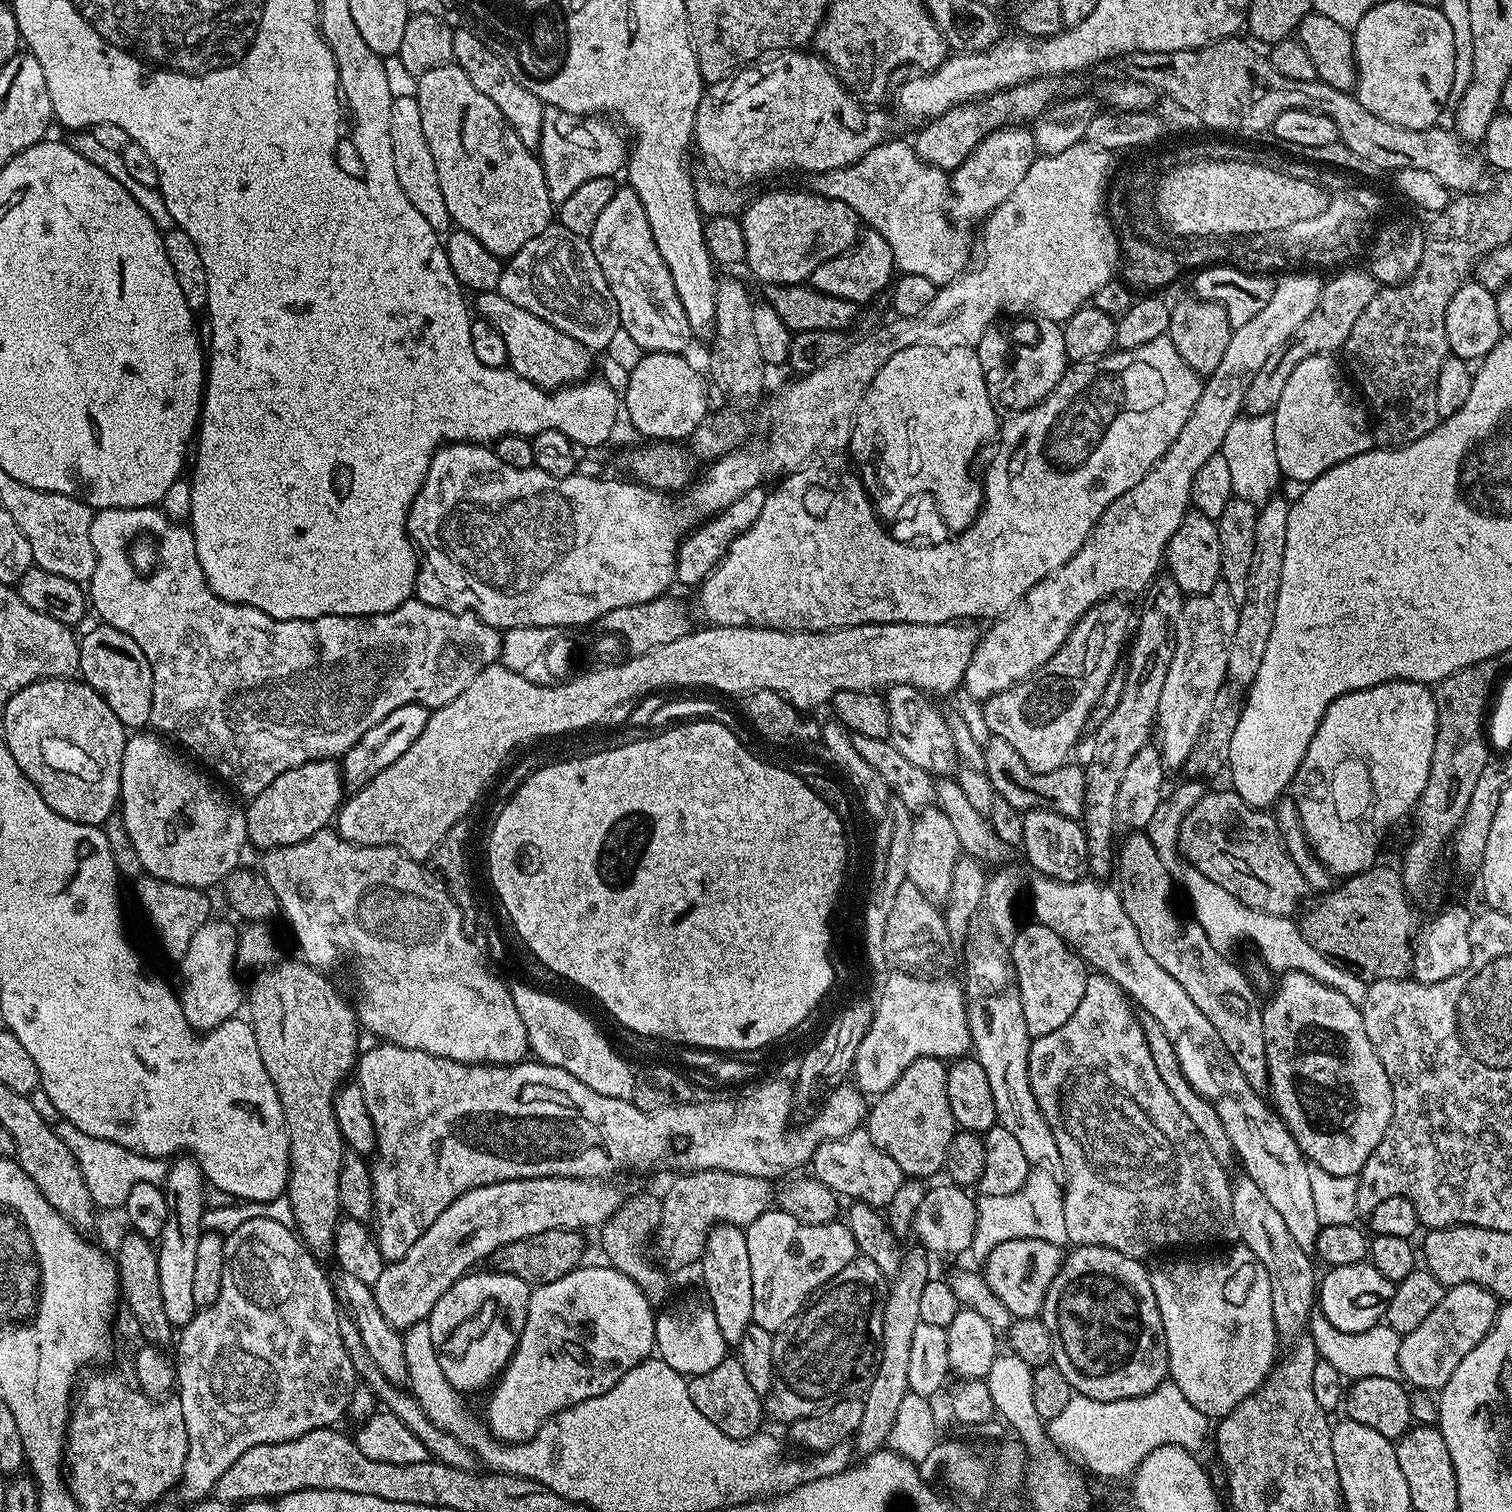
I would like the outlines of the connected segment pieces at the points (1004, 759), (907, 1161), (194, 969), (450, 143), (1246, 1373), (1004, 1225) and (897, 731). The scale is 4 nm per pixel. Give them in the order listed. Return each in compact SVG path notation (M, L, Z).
M992 736L983 747L984 771L997 795L1010 802L1015 809L1032 811L1035 808L1048 808L1064 817L1079 819L1083 815L1085 798L1085 774L1081 765L1067 764L1048 773L1034 773L1022 762L1018 750L1006 742L1006 738Z
M929 1056L910 1062L902 1070L902 1078L890 1086L890 1090L875 1097L876 1104L867 1109L866 1127L874 1146L882 1154L890 1154L894 1162L908 1178L929 1178L935 1172L944 1172L946 1150L958 1131L954 1114L950 1110L950 1098L946 1098L946 1078L948 1070L945 1061Z
M209 918L205 920L198 930L194 930L194 938L190 938L190 946L186 946L186 954L178 958L180 964L180 988L178 984L178 995L180 1005L184 1011L184 1017L188 1025L197 1033L213 1032L222 1022L233 1019L236 1012L245 1003L246 996L242 991L240 993L240 984L232 977L232 972L236 968L236 941L238 932L235 932L224 920L215 920Z
M455 62L439 64L434 70L426 70L418 78L416 101L422 110L422 134L426 134L426 146L434 154L434 166L438 170L438 186L442 186L442 198L446 198L446 210L450 210L453 225L461 232L474 234L490 254L501 258L513 256L530 238L542 234L554 220L554 205L550 190L546 190L546 178L540 165L540 157L533 149L522 146L522 138L506 122L502 110L466 78Z
M1237 1243L1236 1248L1228 1252L1228 1256L1216 1256L1213 1260L1172 1260L1161 1268L1152 1268L1150 1275L1154 1286L1154 1298L1158 1302L1158 1310L1162 1314L1162 1326L1164 1337L1168 1347L1168 1375L1170 1380L1176 1384L1179 1390L1185 1394L1186 1399L1194 1407L1197 1407L1202 1414L1209 1418L1219 1418L1230 1414L1234 1406L1242 1403L1247 1396L1252 1396L1264 1384L1268 1373L1272 1371L1274 1363L1278 1358L1276 1343L1278 1337L1274 1326L1274 1306L1270 1302L1270 1274L1266 1274L1266 1266L1254 1258L1254 1250L1250 1250L1245 1244Z
M1033 1167L1022 1190L1014 1194L986 1196L979 1201L974 1241L974 1252L977 1252L977 1257L988 1256L994 1246L1014 1238L1042 1238L1046 1242L1067 1245L1066 1242L1070 1239L1069 1213L1064 1212L1064 1192L1052 1176L1055 1175L1047 1168Z
M895 684L885 691L885 704L890 719L889 740L914 766L936 778L951 777L959 768L959 756L952 727L925 693L912 684Z

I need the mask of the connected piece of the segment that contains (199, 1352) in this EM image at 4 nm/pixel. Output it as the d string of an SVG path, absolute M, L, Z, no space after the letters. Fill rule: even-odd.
M253 1218L243 1221L238 1230L234 1230L226 1236L224 1242L226 1262L222 1270L222 1290L218 1290L218 1298L210 1306L199 1309L196 1317L185 1328L179 1329L178 1339L174 1344L176 1356L175 1387L180 1390L178 1399L182 1406L182 1418L186 1418L188 1427L188 1457L184 1473L178 1485L178 1492L188 1499L188 1502L197 1502L213 1495L218 1478L246 1454L246 1450L254 1450L254 1446L273 1444L274 1442L286 1442L306 1434L310 1430L333 1427L340 1415L349 1411L352 1394L358 1387L357 1361L346 1354L346 1346L342 1342L342 1334L338 1334L338 1318L342 1315L338 1307L338 1296L334 1291L333 1281L324 1277L320 1269L321 1261L309 1252L304 1241L292 1228L287 1228L270 1218Z

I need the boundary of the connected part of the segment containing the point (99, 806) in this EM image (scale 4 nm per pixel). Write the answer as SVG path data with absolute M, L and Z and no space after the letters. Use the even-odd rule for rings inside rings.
M76 678L39 680L22 690L18 690L18 694L14 694L14 698L10 698L10 702L6 702L6 710L2 713L2 720L4 720L2 738L6 742L10 754L14 754L14 762L18 762L18 770L22 770L22 774L26 774L26 778L30 778L30 782L38 790L38 794L42 794L46 806L50 806L50 810L54 810L54 814L62 814L62 818L70 818L70 822L82 822L83 824L97 826L106 825L118 808L120 779L122 778L122 754L126 750L129 733L126 731L124 724L118 722L118 714L114 714L114 710L110 710L110 706L106 706L104 699L89 684Z

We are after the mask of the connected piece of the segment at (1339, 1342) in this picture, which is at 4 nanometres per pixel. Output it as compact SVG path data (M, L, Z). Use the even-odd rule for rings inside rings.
M1316 1310L1310 1317L1310 1338L1316 1347L1317 1357L1330 1362L1330 1366L1334 1366L1334 1370L1338 1370L1338 1374L1349 1381L1367 1376L1401 1379L1398 1366L1401 1333L1395 1332L1393 1328L1388 1327L1387 1323L1381 1322L1370 1330L1358 1334L1346 1334L1330 1326L1330 1322L1326 1322L1324 1315Z

